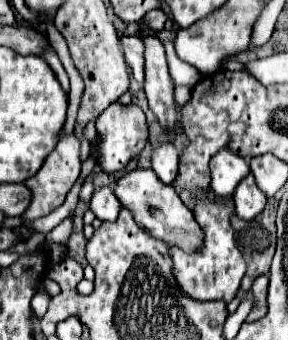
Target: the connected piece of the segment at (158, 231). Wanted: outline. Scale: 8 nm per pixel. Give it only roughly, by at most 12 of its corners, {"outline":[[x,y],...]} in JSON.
{"outline":[[152,170],[116,182],[116,198],[156,240],[196,252],[202,230]]}

